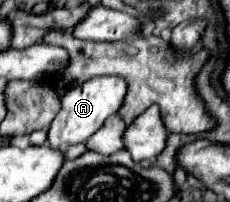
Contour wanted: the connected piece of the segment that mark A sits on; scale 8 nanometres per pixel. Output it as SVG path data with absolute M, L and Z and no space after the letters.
M91 77L89 81L69 89L61 99L61 111L57 113L57 117L49 127L47 133L49 147L65 149L69 145L85 143L103 125L107 117L117 113L119 105L123 103L123 93L125 93L125 81L121 77Z

